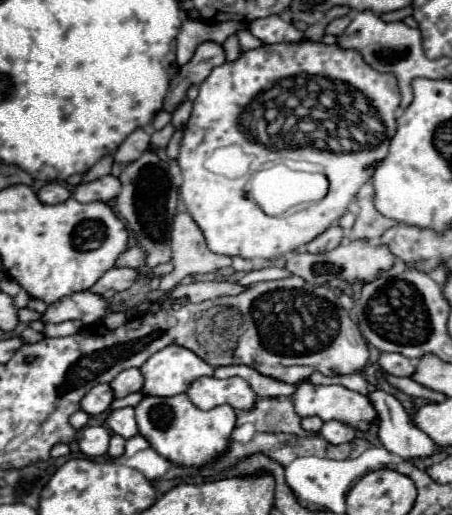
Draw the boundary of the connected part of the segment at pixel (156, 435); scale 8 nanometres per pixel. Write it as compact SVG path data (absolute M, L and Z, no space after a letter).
M186 394L158 398L144 396L134 408L138 432L148 440L150 448L176 466L202 468L210 464L216 456L224 454L230 446L230 434L236 428L236 410L228 404L216 406L212 410L196 408Z

